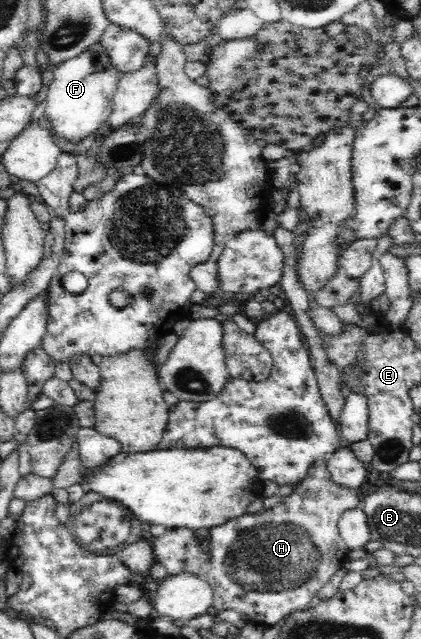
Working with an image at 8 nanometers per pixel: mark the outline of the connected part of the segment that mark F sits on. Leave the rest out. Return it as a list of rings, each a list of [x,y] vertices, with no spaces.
[[[100,42],[88,46],[80,55],[63,61],[53,71],[54,79],[47,92],[44,116],[48,118],[54,134],[64,141],[83,143],[86,137],[106,137],[111,133],[107,117],[112,113],[115,94],[121,72],[110,61]]]

